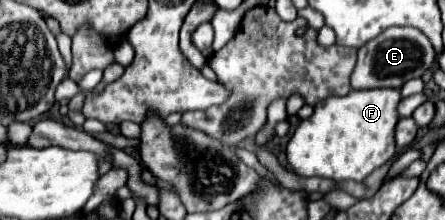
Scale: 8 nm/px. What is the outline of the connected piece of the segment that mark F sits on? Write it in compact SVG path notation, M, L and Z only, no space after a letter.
M351 90L347 96L331 96L315 106L313 116L301 120L287 144L287 160L293 172L301 178L323 176L341 184L345 180L363 182L373 170L383 166L395 156L393 130L399 120L397 104L401 100L399 90Z

